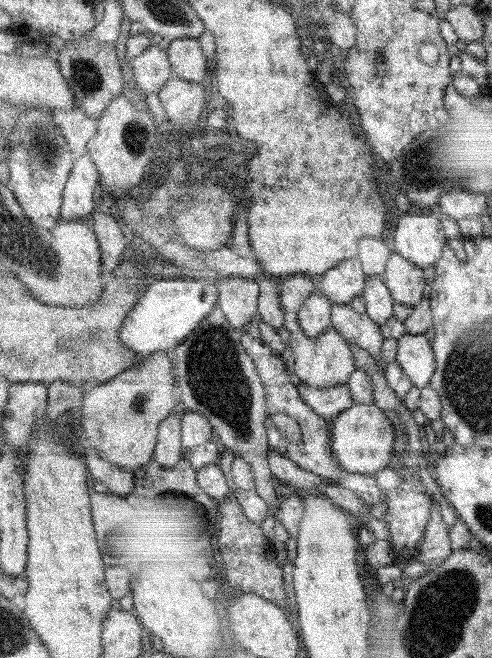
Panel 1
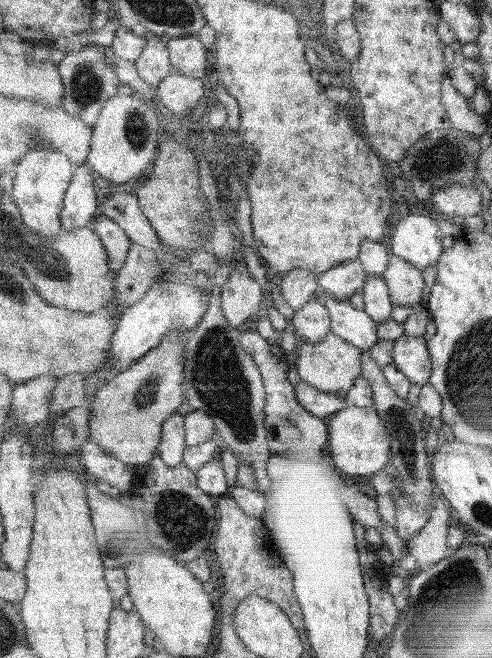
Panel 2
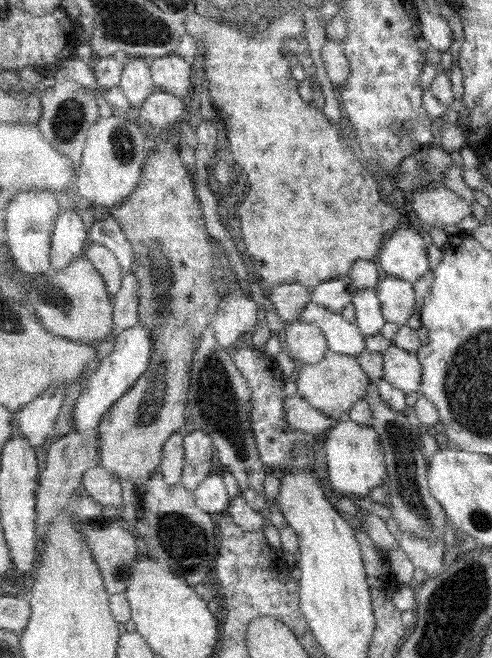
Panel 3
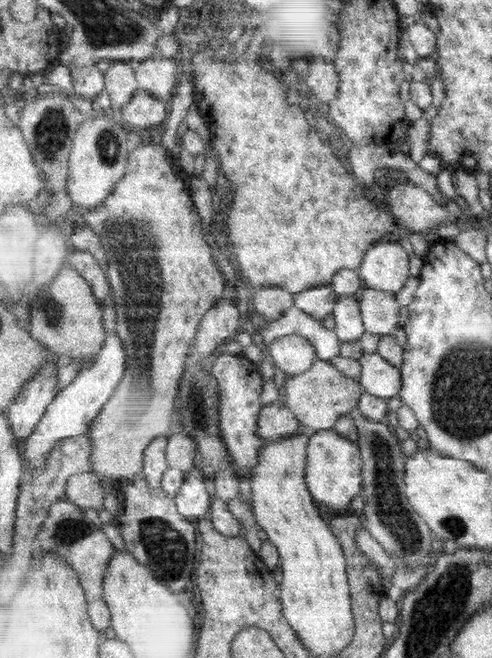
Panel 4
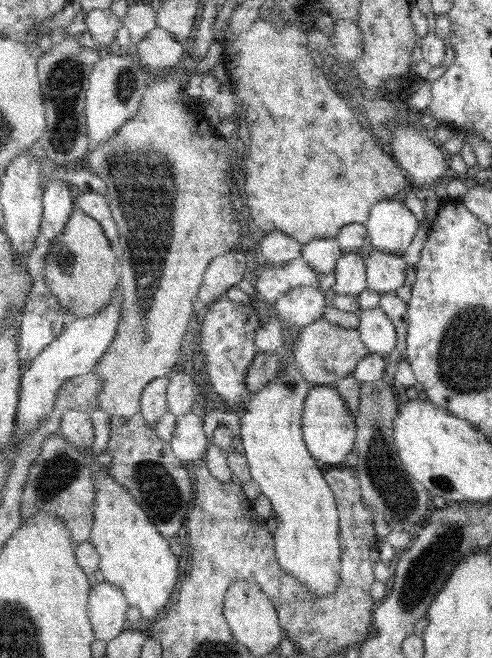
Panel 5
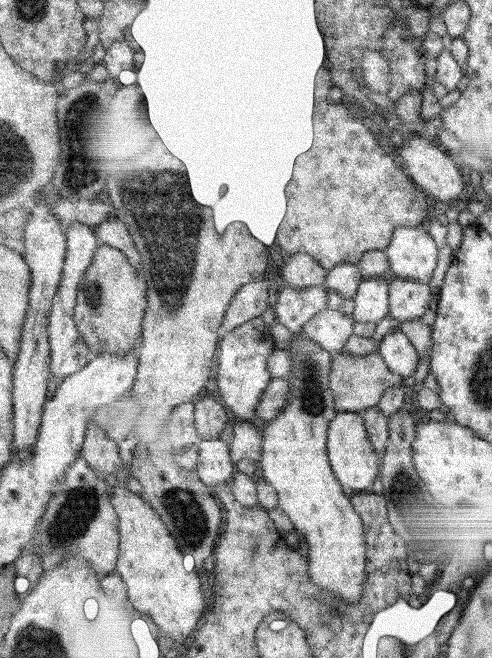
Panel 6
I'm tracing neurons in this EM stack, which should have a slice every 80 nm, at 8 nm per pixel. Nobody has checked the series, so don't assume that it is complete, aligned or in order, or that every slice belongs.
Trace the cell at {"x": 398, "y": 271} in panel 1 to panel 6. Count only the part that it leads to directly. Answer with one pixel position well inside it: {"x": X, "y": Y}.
{"x": 409, "y": 301}

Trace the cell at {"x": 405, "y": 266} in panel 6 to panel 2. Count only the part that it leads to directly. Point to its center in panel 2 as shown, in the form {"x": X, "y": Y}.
{"x": 417, "y": 239}

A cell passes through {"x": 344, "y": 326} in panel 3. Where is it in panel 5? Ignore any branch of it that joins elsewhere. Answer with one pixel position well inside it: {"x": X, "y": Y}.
{"x": 275, "y": 282}

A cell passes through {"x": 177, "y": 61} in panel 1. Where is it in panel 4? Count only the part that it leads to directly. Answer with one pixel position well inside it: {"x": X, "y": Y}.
{"x": 159, "y": 74}

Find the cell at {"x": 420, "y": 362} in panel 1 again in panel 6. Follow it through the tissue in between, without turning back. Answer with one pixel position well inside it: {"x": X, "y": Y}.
{"x": 396, "y": 349}

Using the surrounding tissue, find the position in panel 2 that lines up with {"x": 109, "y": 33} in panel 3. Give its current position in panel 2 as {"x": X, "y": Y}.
{"x": 129, "y": 9}

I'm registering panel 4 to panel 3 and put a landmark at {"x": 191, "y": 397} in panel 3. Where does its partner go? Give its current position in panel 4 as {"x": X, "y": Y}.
{"x": 172, "y": 403}

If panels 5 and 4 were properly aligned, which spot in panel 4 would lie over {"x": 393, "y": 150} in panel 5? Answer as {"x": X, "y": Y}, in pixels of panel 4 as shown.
{"x": 382, "y": 194}

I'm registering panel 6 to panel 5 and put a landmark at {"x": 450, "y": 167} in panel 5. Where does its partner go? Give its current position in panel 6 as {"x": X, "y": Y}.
{"x": 470, "y": 190}

